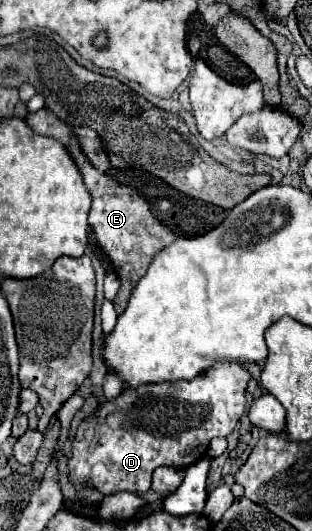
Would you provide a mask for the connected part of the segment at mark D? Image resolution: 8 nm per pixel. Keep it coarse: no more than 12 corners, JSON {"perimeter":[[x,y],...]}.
{"perimeter":[[250,372],[122,390],[78,426],[70,480],[144,494],[246,412]]}

